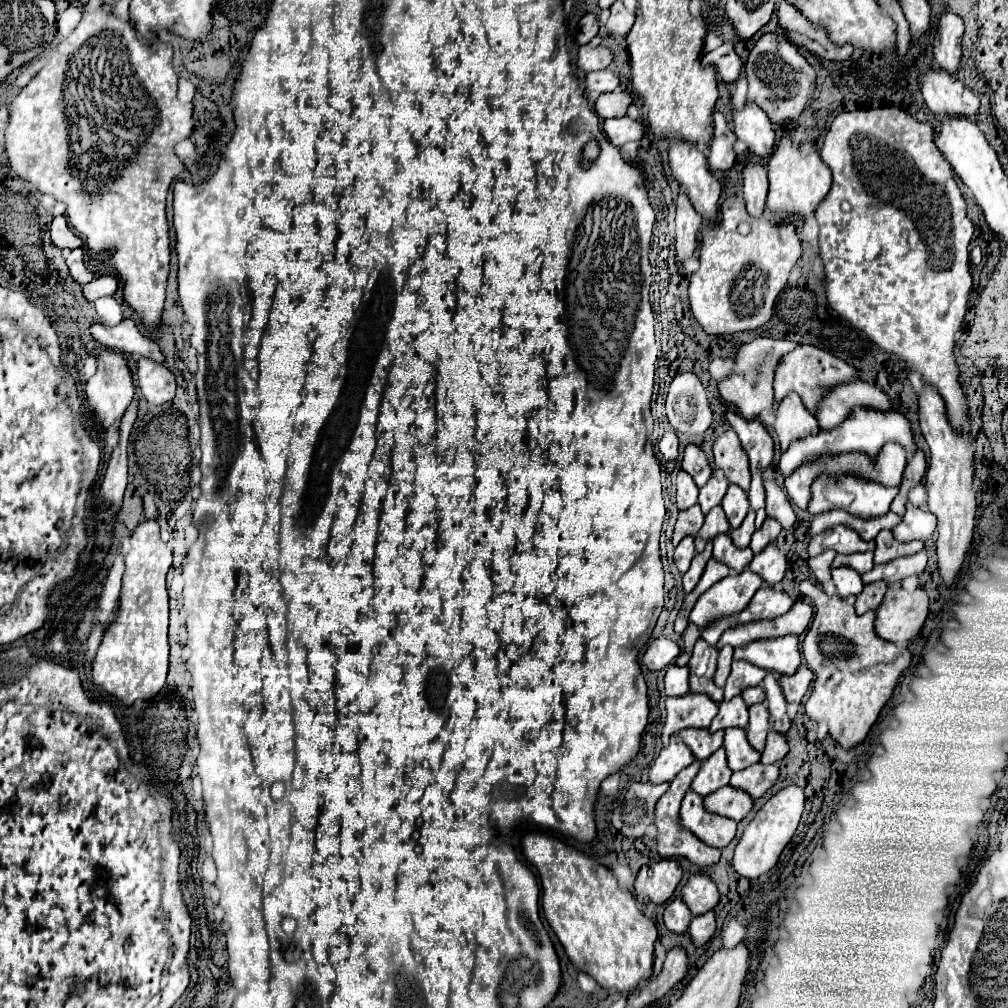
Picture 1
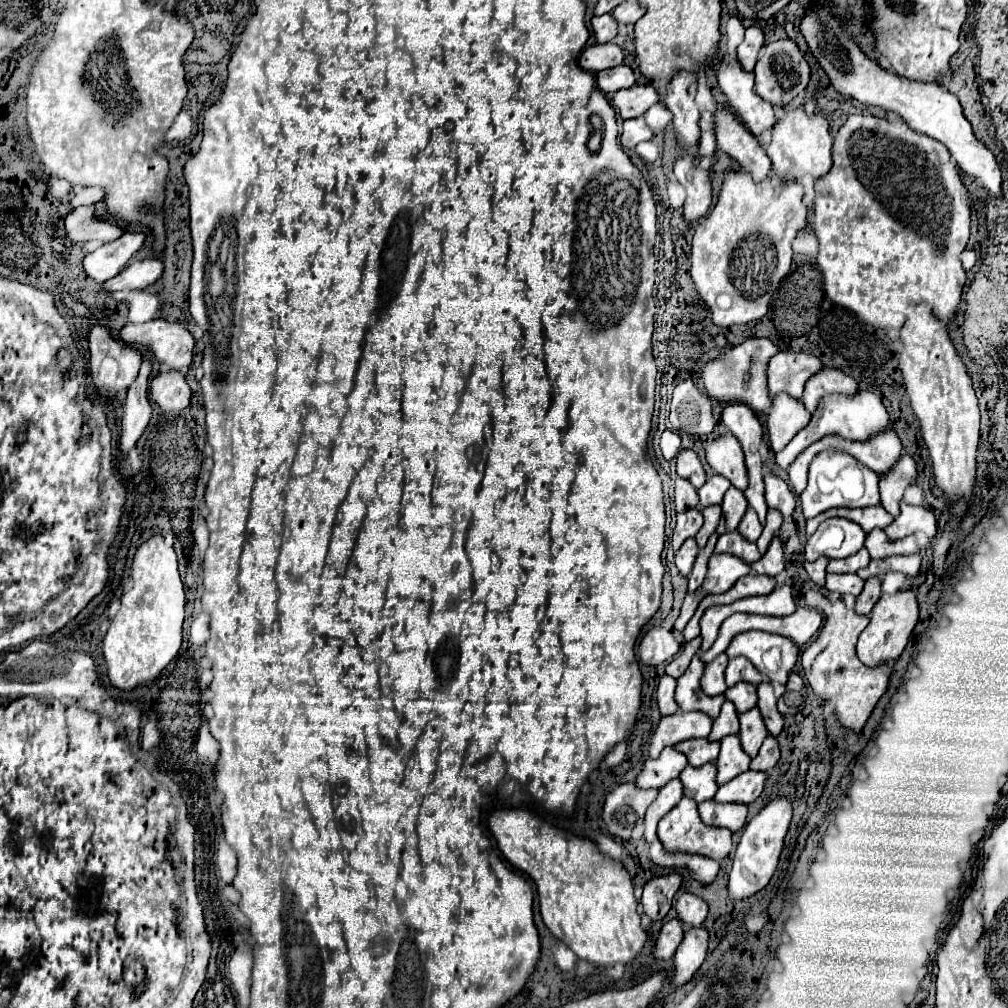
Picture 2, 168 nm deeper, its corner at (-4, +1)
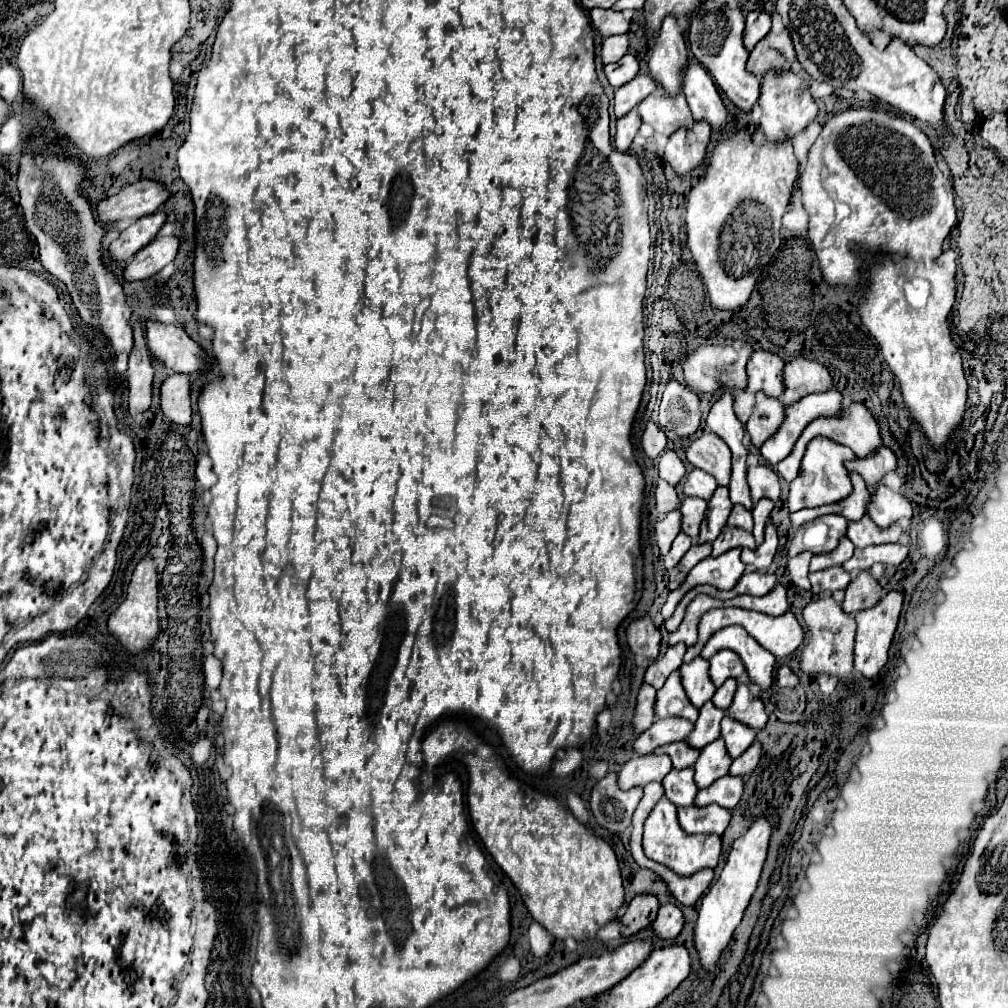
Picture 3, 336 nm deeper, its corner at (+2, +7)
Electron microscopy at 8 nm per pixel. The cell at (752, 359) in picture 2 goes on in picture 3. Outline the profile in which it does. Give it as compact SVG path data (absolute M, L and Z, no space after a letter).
M744 343L742 347L734 347L734 345L698 347L694 353L688 355L684 363L684 379L688 387L694 389L696 393L716 393L718 389L726 387L728 383L732 383L736 391L742 391L746 389L746 361L752 355L752 351L754 349L750 343Z

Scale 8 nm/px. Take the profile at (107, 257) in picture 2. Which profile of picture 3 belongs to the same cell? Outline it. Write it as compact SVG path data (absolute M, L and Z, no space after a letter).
M156 211L152 215L138 219L130 227L126 227L124 231L120 231L118 239L112 241L110 247L108 247L110 259L118 261L118 263L128 261L138 249L142 249L144 245L150 243L150 239L158 233L162 223L164 223L164 213Z

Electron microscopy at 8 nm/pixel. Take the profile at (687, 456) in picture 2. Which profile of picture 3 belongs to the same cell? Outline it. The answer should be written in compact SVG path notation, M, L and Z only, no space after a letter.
M666 451L660 457L658 467L660 467L660 477L666 479L672 485L680 483L684 479L684 475L686 475L686 465L684 465L684 461L674 451Z

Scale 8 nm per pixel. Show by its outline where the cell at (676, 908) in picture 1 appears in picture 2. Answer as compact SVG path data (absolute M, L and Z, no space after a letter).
M672 919L668 923L664 923L656 943L654 943L654 951L652 951L652 957L656 961L662 961L662 959L672 959L676 947L680 945L684 937L684 925L678 921L678 919Z

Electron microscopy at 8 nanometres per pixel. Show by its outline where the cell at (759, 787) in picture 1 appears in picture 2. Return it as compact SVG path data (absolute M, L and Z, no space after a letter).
M744 771L740 777L734 777L726 785L722 785L714 799L718 803L750 805L762 793L764 781L766 781L766 773L762 773L762 771Z

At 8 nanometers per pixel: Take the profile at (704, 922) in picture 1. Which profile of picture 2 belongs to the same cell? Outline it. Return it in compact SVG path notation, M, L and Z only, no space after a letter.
M692 927L684 933L684 939L672 957L672 975L670 975L672 987L684 985L696 975L696 971L706 959L706 949L708 949L706 929Z

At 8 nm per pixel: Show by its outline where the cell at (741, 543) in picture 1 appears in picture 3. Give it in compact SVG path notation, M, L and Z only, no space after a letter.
M734 505L732 513L728 517L728 525L730 527L740 527L744 531L752 531L754 529L754 521L752 521L752 513L742 507L742 505Z

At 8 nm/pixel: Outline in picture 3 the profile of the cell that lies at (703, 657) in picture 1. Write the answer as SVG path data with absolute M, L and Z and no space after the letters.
M678 669L668 677L656 695L656 717L686 717L690 721L698 719L698 709L686 701L686 691L682 689L682 677L678 677Z

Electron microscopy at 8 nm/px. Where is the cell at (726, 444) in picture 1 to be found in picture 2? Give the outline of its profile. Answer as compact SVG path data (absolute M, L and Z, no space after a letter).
M722 435L712 445L706 447L706 463L722 477L726 477L736 489L744 491L748 485L748 473L744 467L744 453L740 451L740 443L732 439L732 435Z

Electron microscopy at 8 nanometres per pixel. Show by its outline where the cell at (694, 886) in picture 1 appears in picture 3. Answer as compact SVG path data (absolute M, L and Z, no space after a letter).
M666 903L660 907L656 921L652 923L652 929L658 939L674 939L684 927L684 913L674 903Z

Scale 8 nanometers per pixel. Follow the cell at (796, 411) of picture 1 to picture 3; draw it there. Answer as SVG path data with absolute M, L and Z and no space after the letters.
M756 393L754 411L746 423L752 443L760 447L766 439L770 439L778 431L778 425L782 425L782 419L786 419L784 415L786 415L786 407L780 403L780 399L766 397L764 393Z

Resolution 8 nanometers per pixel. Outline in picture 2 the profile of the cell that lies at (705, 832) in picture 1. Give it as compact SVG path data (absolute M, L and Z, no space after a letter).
M684 797L672 811L668 811L660 823L658 823L658 839L662 841L664 849L668 853L694 853L694 855L702 855L702 857L710 857L710 859L724 859L730 849L732 849L732 833L724 831L720 827L708 827L702 823L698 811L696 811L698 803L692 803L692 799Z

